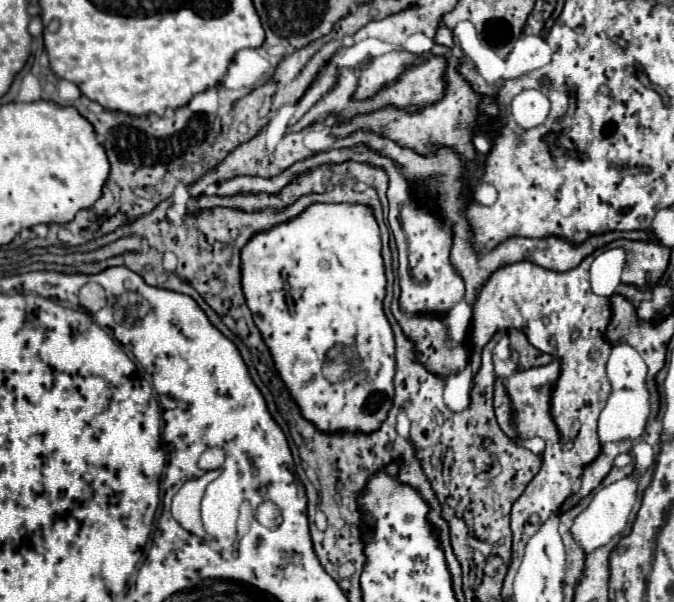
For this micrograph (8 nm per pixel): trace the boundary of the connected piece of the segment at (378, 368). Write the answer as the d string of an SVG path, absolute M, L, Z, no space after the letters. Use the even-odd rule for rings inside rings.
M311 203L309 207L305 207L297 217L285 221L285 223L277 223L273 225L269 231L259 231L257 235L253 235L253 239L249 239L249 243L241 249L241 287L245 293L245 301L247 307L253 313L253 321L257 325L257 329L263 335L263 341L267 343L273 361L275 361L275 369L279 371L281 379L285 381L289 393L293 395L295 403L299 405L301 413L305 419L309 419L311 423L315 423L317 429L321 431L361 431L361 433L371 433L375 429L379 429L379 425L385 421L389 409L391 409L391 401L393 401L393 375L395 375L395 337L393 337L393 329L391 323L383 311L383 299L385 299L385 289L387 289L387 277L385 277L385 265L383 265L383 255L381 255L381 231L375 219L375 213L369 205L361 205L361 203ZM335 345L345 345L345 347L353 347L359 363L355 367L355 375L341 379L341 381L329 381L323 375L323 363L327 359L327 353L335 347Z

